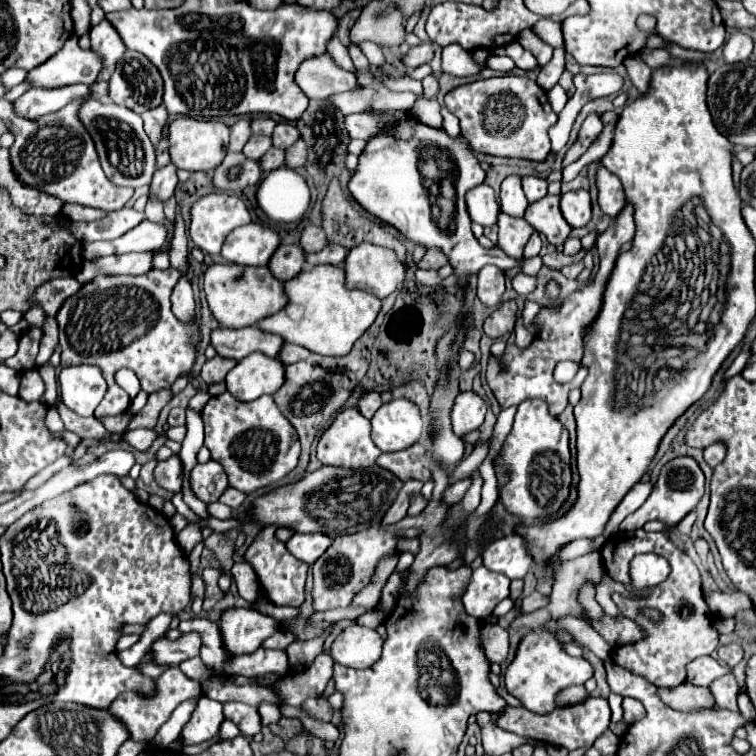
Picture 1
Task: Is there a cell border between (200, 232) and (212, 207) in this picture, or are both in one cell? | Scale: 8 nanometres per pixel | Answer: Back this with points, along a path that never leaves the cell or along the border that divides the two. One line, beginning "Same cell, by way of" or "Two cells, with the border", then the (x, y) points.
Same cell, by way of (207, 218)

